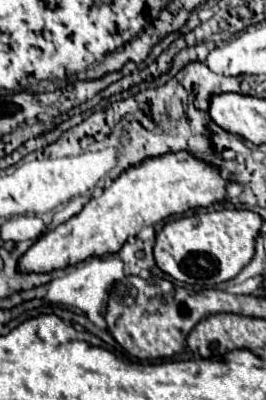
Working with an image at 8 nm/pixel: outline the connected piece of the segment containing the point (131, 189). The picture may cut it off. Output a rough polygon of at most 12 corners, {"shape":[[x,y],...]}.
{"shape":[[187,152],[123,172],[43,234],[19,272],[117,254],[127,236],[225,198]]}

